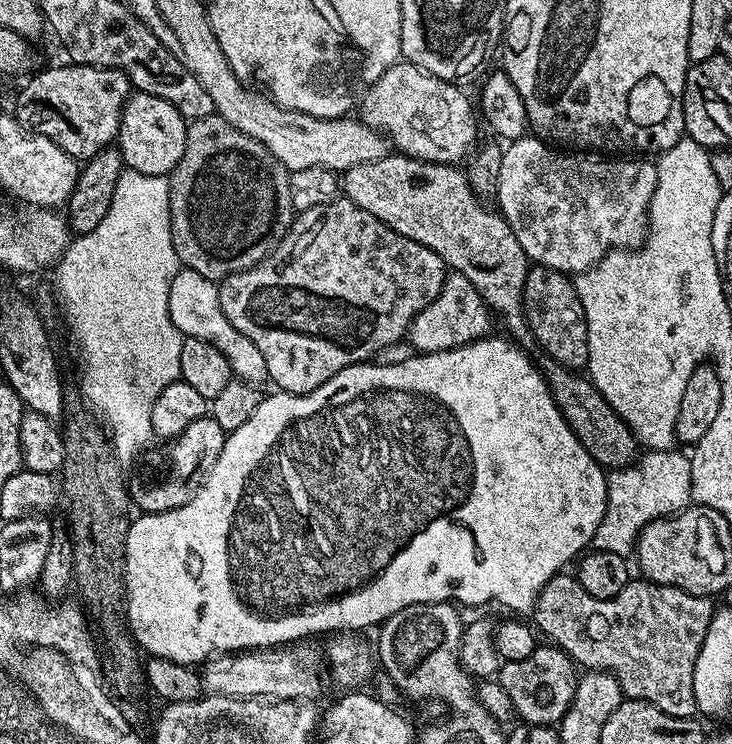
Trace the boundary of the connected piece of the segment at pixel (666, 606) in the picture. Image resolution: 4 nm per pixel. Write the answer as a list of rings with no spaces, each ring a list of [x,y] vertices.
[[[561,574],[550,578],[546,586],[542,586],[536,599],[534,624],[581,669],[611,672],[620,681],[620,688],[627,699],[645,700],[671,716],[692,718],[698,712],[694,698],[694,666],[712,621],[712,603],[707,596],[695,596],[681,588],[653,584],[643,578],[633,579],[614,598],[603,600],[586,594],[575,575]]]

